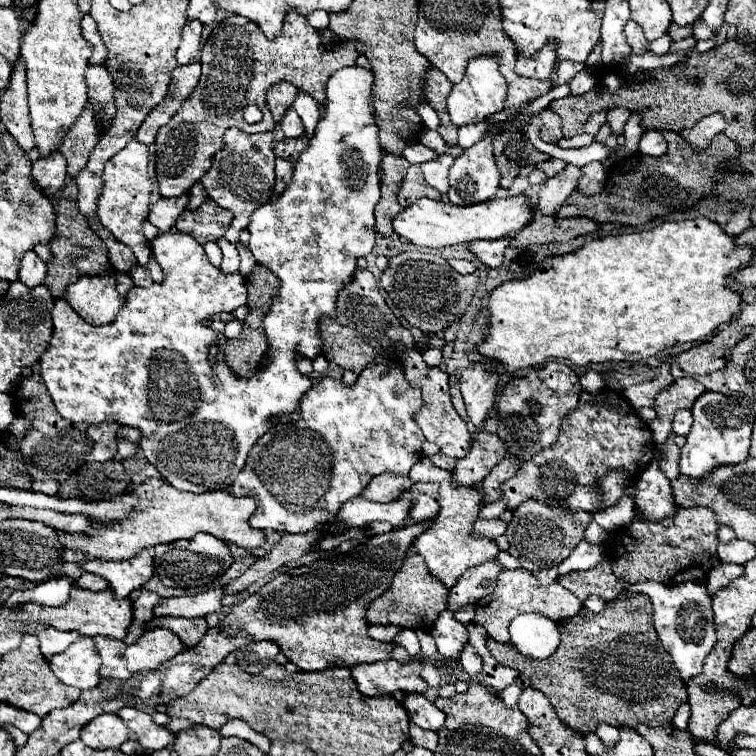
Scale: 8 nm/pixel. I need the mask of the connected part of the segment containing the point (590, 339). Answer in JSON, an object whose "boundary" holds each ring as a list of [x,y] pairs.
{"boundary":[[[695,218],[695,220],[683,220],[683,222],[663,222],[655,226],[653,230],[643,230],[643,232],[631,232],[623,236],[605,236],[605,238],[593,238],[579,250],[571,254],[561,254],[561,256],[551,256],[545,258],[537,270],[533,270],[527,278],[517,278],[509,280],[501,286],[497,286],[489,294],[489,330],[487,336],[481,344],[477,344],[477,352],[485,358],[497,360],[507,374],[519,370],[519,368],[529,368],[529,366],[541,366],[553,358],[561,360],[571,360],[575,366],[587,366],[587,364],[603,364],[603,362],[637,362],[637,360],[647,360],[649,356],[655,356],[675,344],[685,344],[685,342],[697,342],[709,336],[717,326],[723,322],[731,322],[735,314],[739,312],[739,302],[741,296],[733,290],[727,288],[727,278],[731,272],[743,268],[749,264],[753,258],[753,248],[751,246],[735,246],[733,238],[723,232],[723,228],[707,218]]]}

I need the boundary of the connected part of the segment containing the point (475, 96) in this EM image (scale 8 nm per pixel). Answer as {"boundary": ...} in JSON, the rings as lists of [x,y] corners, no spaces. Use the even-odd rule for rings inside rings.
{"boundary":[[[475,56],[467,64],[463,80],[453,86],[446,101],[447,110],[455,126],[475,124],[501,112],[505,108],[505,96],[507,96],[507,80],[501,76],[499,60],[493,56]]]}

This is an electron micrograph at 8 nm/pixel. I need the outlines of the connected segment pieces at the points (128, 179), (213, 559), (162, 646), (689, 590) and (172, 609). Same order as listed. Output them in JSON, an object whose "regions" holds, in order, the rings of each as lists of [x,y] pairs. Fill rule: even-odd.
{"regions":[[[[131,140],[121,152],[117,152],[113,158],[105,162],[103,190],[97,200],[97,216],[101,226],[105,226],[119,242],[127,244],[141,266],[147,266],[151,256],[149,240],[143,236],[143,220],[149,214],[149,202],[153,190],[147,174],[147,164],[149,164],[147,146],[137,140]]],[[[197,534],[193,540],[177,540],[177,542],[155,546],[153,560],[155,560],[155,574],[161,578],[165,586],[171,586],[171,588],[207,586],[233,564],[233,556],[227,544],[211,534]]],[[[167,628],[147,630],[135,644],[125,650],[127,668],[129,672],[143,672],[155,670],[165,660],[171,660],[175,654],[183,650],[183,642],[177,634],[169,632]]],[[[641,582],[629,586],[623,594],[642,593],[651,599],[653,604],[653,626],[663,648],[671,654],[681,680],[691,680],[699,676],[705,664],[709,650],[717,642],[717,634],[713,628],[713,610],[711,596],[707,594],[705,582],[685,582],[679,586],[665,586],[657,582]]],[[[213,588],[207,592],[177,596],[177,598],[161,598],[153,608],[153,616],[181,616],[181,618],[199,618],[213,612],[221,612],[223,590]]]]}

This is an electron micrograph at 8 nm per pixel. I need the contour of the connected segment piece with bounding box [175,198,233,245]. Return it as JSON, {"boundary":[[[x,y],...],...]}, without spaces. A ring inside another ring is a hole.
{"boundary":[[[209,198],[195,212],[183,212],[175,222],[177,232],[193,236],[199,244],[217,242],[222,238],[233,220],[233,214],[215,206]]]}

